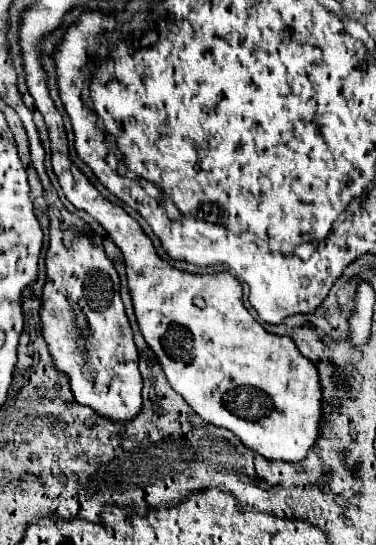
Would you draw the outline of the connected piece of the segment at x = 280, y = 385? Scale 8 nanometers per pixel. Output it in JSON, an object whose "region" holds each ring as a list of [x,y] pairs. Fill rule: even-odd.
{"region":[[[34,98],[34,100],[50,130],[52,168],[54,174],[58,176],[64,196],[78,210],[86,210],[92,218],[96,218],[124,254],[128,288],[132,294],[140,332],[144,334],[148,346],[154,350],[158,362],[162,364],[162,370],[166,372],[170,386],[182,398],[186,398],[186,402],[194,408],[198,416],[202,416],[206,422],[214,426],[232,430],[246,448],[258,452],[260,456],[270,460],[286,460],[286,462],[304,460],[306,454],[314,450],[314,446],[318,444],[320,428],[324,424],[324,410],[322,410],[324,396],[322,396],[322,384],[316,366],[306,356],[300,354],[300,350],[296,348],[290,336],[270,334],[250,316],[250,312],[242,304],[242,286],[232,274],[188,274],[162,260],[152,240],[140,228],[140,224],[124,208],[118,208],[110,200],[106,200],[92,186],[88,176],[84,176],[84,172],[78,166],[74,166],[68,152],[64,122],[52,98]],[[194,298],[202,298],[206,306],[204,308],[194,306]]]}

